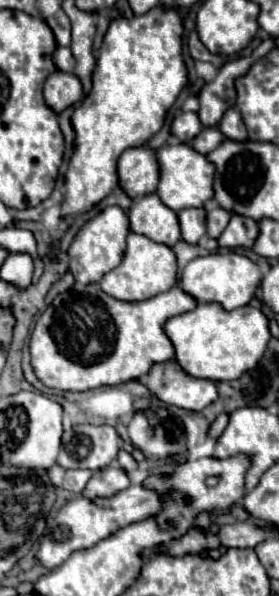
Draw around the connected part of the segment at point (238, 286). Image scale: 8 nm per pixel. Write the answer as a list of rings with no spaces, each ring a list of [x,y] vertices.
[[[228,251],[228,253],[212,253],[206,257],[192,259],[186,265],[180,283],[184,291],[194,295],[198,301],[210,301],[210,303],[216,301],[216,303],[222,303],[222,307],[230,311],[230,309],[244,307],[250,303],[250,299],[254,299],[256,291],[260,289],[260,279],[262,279],[260,267],[252,259],[240,253]]]

